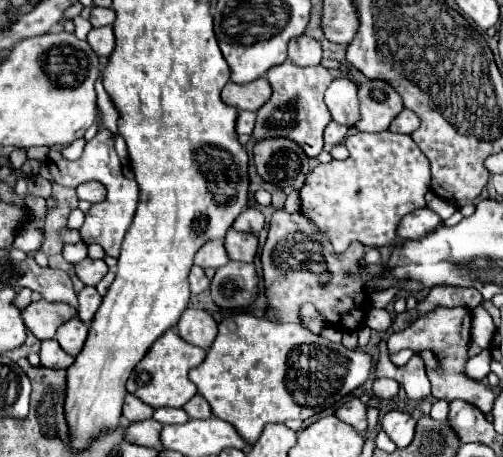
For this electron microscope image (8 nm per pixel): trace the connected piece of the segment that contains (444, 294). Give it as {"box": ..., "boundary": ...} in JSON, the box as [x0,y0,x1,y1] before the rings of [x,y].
{"box":[411,287,481,319],"boundary":[[[433,287],[429,295],[417,305],[417,315],[411,319],[419,319],[421,315],[427,315],[435,311],[435,307],[467,307],[473,309],[481,303],[481,293],[477,289],[465,289],[465,287]]]}

